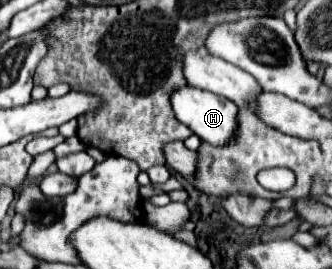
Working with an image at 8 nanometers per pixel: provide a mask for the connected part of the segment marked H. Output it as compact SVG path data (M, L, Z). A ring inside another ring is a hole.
M185 84L185 86L173 90L171 106L173 106L175 118L181 124L191 128L201 140L211 142L213 146L227 144L233 138L233 134L235 134L235 128L237 128L237 106L231 100L227 100L227 98L223 98L219 94L213 94L209 90L201 90L201 88Z

